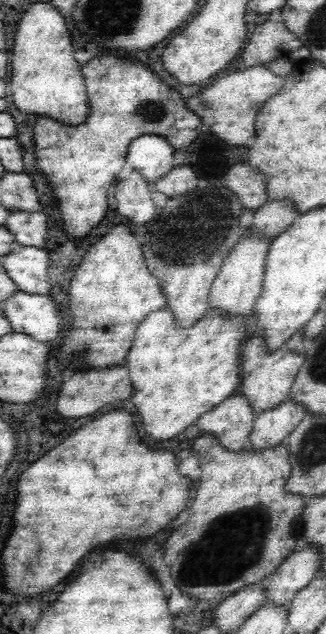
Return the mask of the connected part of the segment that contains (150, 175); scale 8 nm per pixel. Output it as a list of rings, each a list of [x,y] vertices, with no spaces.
[[[144,134],[134,139],[125,159],[127,164],[141,172],[149,184],[154,185],[164,173],[174,167],[175,150],[164,137]]]

